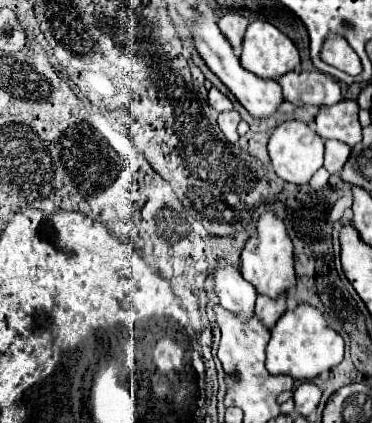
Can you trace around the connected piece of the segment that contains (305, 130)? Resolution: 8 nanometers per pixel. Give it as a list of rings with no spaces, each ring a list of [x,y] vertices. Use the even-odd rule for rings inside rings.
[[[283,122],[273,130],[269,138],[269,156],[277,176],[291,184],[307,184],[311,176],[323,166],[323,138],[305,122]]]

